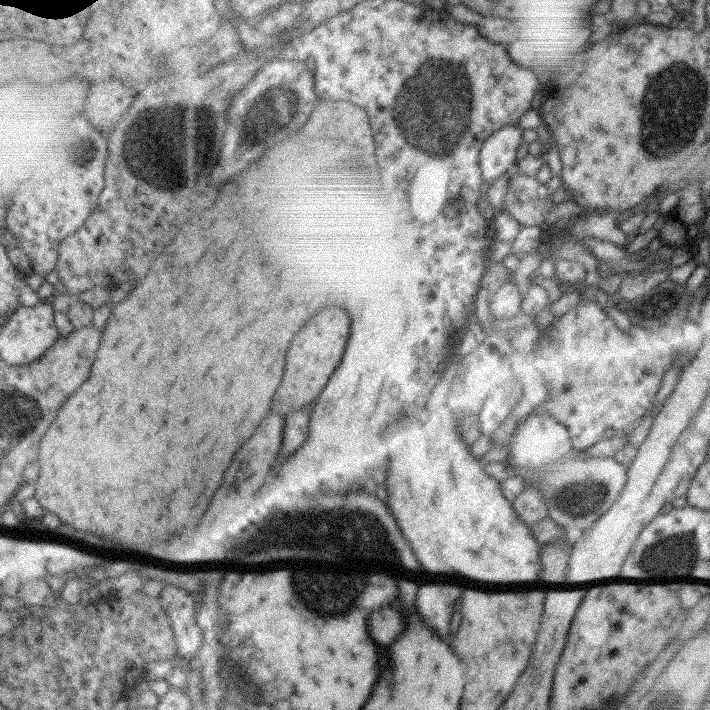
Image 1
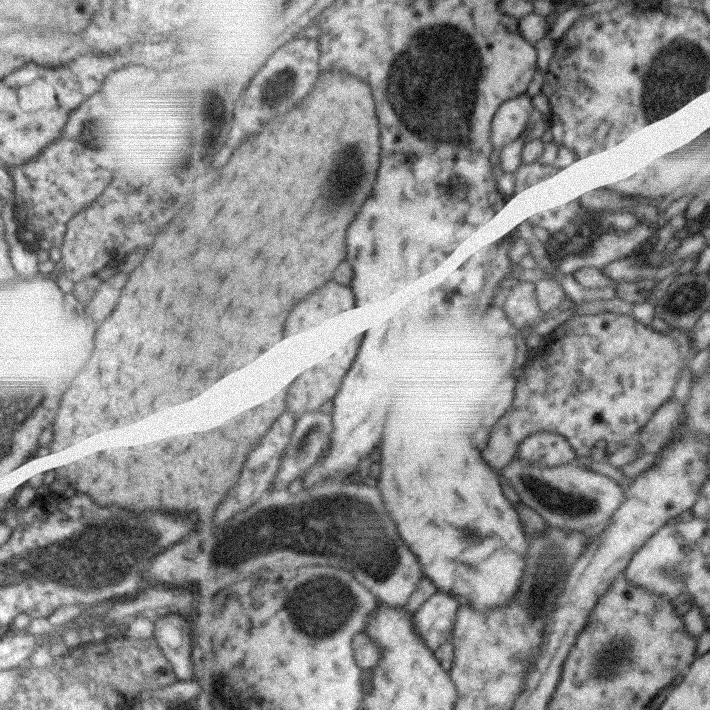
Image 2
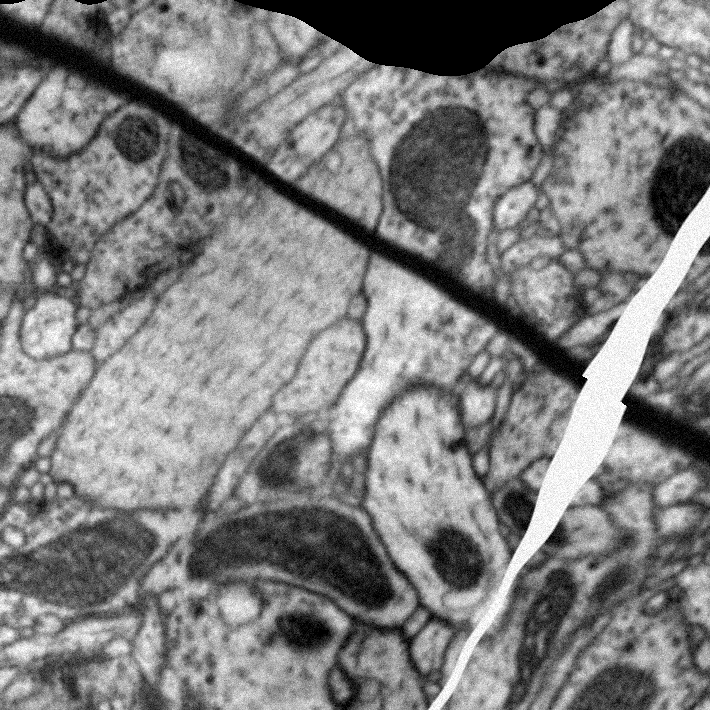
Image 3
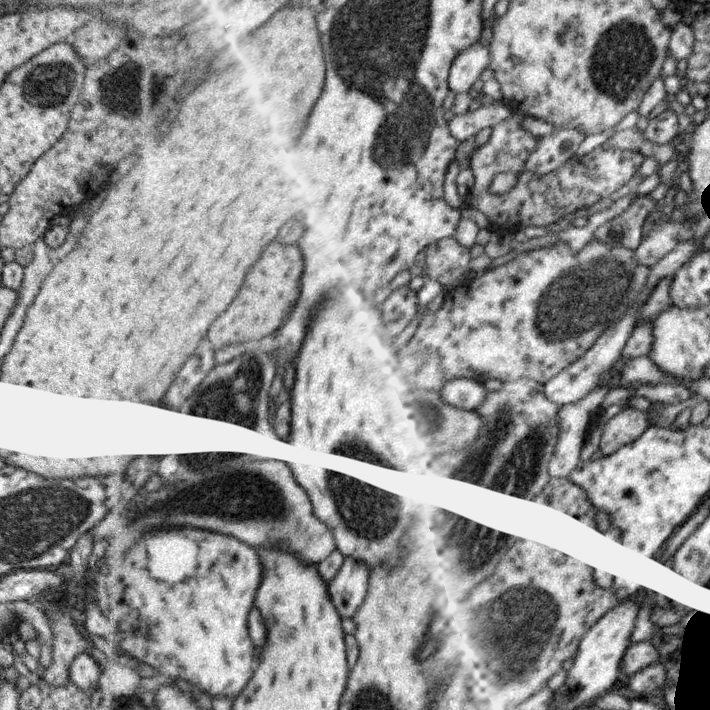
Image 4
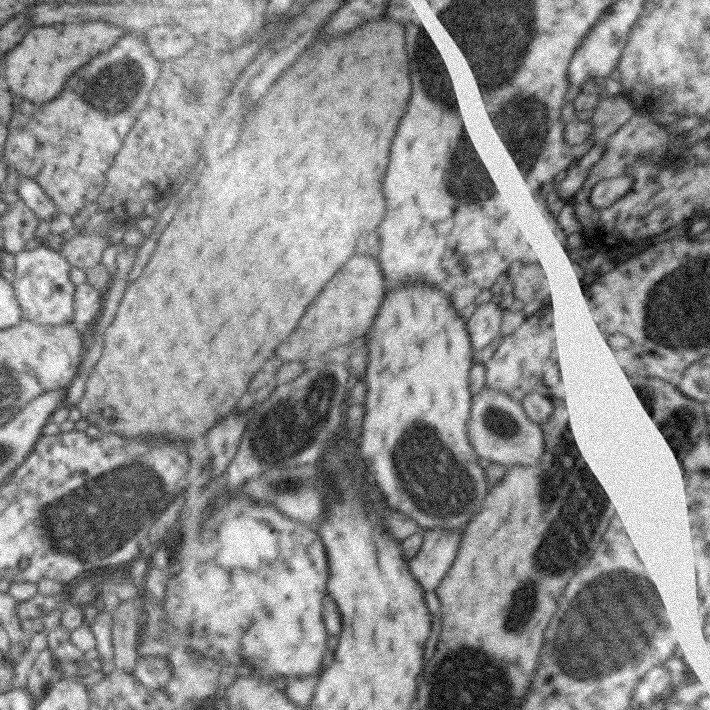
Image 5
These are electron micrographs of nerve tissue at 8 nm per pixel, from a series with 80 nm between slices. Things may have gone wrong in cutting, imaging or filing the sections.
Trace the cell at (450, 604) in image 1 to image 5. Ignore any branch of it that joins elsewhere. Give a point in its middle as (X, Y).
(442, 547)

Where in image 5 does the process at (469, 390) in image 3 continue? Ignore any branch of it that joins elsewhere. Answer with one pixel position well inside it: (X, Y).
(485, 323)

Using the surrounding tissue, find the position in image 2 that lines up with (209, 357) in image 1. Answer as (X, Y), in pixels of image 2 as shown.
(212, 326)

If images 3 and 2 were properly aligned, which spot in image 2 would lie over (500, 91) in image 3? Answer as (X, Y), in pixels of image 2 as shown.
(487, 0)

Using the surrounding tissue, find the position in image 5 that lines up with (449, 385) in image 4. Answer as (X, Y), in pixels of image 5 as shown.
(525, 407)

